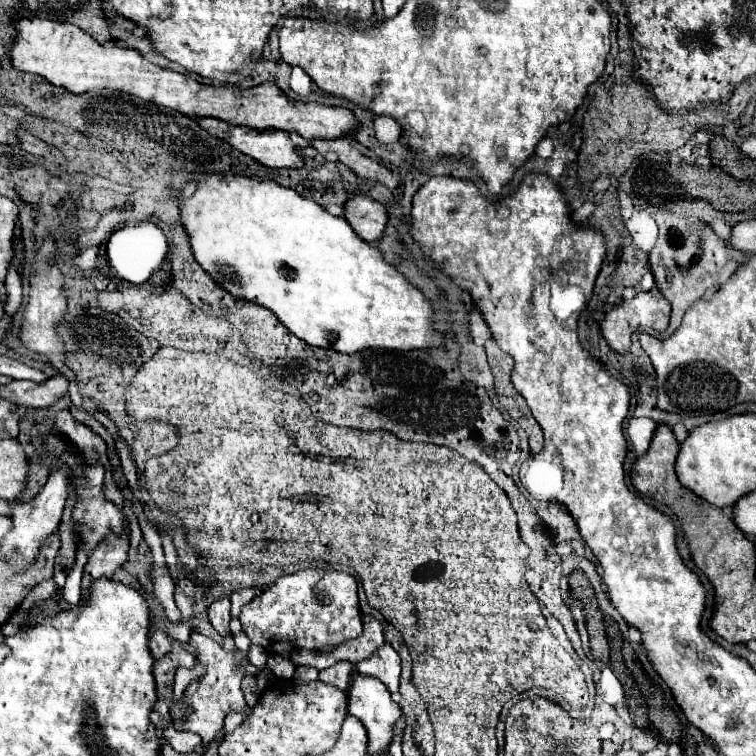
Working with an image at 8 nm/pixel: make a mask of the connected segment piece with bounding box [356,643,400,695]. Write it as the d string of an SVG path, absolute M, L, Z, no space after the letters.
M384 643L370 659L362 661L356 665L360 675L376 677L380 683L388 687L388 691L394 695L398 693L398 683L400 683L400 657L392 649L390 643Z

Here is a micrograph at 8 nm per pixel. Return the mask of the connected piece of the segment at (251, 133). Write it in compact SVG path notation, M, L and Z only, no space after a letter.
M212 117L196 119L202 129L218 139L230 143L234 149L256 159L268 167L302 167L302 157L296 153L296 145L288 139L284 131L256 131L248 127L230 127Z

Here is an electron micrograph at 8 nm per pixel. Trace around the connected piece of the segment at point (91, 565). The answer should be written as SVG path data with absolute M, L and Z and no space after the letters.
M128 525L124 527L124 533L118 535L108 535L90 555L86 569L84 569L84 577L82 577L82 601L86 601L92 581L100 579L100 577L112 577L116 573L116 569L120 569L128 557Z

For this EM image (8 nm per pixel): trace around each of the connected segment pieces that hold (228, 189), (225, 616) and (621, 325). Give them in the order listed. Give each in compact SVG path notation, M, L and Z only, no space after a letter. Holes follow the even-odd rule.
M172 169L172 195L178 199L178 209L180 209L180 219L182 225L188 233L190 239L190 247L192 247L192 255L198 261L198 265L222 287L226 289L230 295L238 297L238 299L246 299L252 301L260 307L270 309L280 323L294 333L298 339L306 341L308 345L314 347L326 347L326 349L334 349L340 353L356 353L368 347L378 347L378 349L396 349L396 351L412 351L412 349L424 349L424 347L438 347L444 343L444 337L436 331L432 331L432 305L430 301L422 295L420 289L416 289L414 285L410 285L392 265L388 265L382 257L382 253L378 249L374 249L372 245L368 245L366 241L362 241L352 227L348 225L348 221L344 217L334 217L330 215L324 207L320 207L316 201L306 199L302 195L298 195L294 189L284 189L278 183L274 183L272 179L250 179L250 177L240 177L240 175L232 175L232 173L200 173L200 175L192 175L184 169ZM194 181L196 183L196 191L192 197L186 197L182 193L184 185Z
M222 597L212 603L212 607L208 609L208 619L222 637L232 637L230 627L228 627L230 623L230 599L228 597Z
M640 291L634 299L614 307L602 321L602 335L612 351L626 355L630 351L630 337L634 331L652 329L666 331L670 319L670 303L658 291Z

